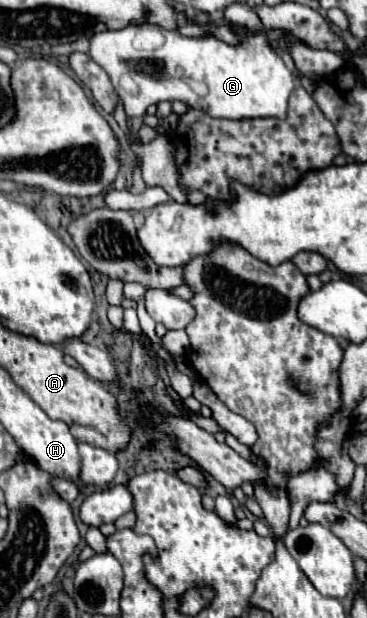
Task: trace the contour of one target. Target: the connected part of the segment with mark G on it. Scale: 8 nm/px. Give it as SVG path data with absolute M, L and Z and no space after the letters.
M144 23L144 25L128 25L128 27L118 29L118 31L102 31L102 33L96 33L96 35L90 39L90 57L108 73L108 77L110 77L110 81L112 81L116 93L118 93L120 99L124 101L124 109L126 109L126 115L128 115L128 117L142 117L142 115L146 115L148 105L152 105L152 103L176 101L176 99L180 99L180 101L188 103L188 107L208 111L210 117L220 117L220 119L256 119L256 117L278 117L278 119L284 119L284 117L286 117L286 107L288 107L288 97L290 97L290 93L292 93L292 89L294 89L294 77L292 77L292 73L286 69L286 65L284 65L284 61L280 59L280 55L278 55L276 51L272 51L272 47L268 45L268 41L266 41L262 35L252 35L252 33L246 31L246 29L240 29L240 31L248 33L248 37L246 37L240 45L232 47L232 45L226 45L226 43L214 39L214 37L202 37L202 39L184 37L184 35L180 35L180 33L176 33L176 31L166 31L166 29L158 27L158 25L148 25L148 23Z

